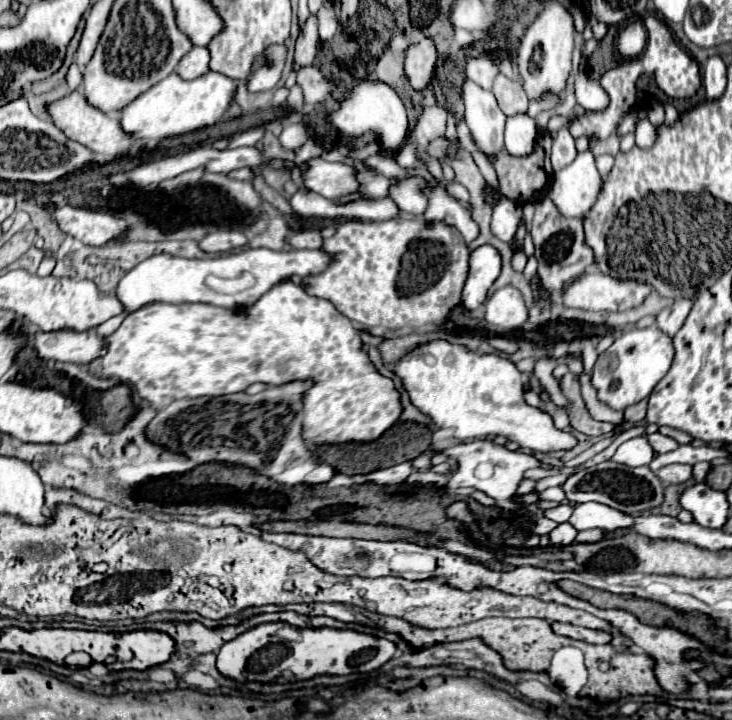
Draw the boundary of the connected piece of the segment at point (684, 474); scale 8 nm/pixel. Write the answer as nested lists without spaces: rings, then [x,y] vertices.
[[[670,464],[658,470],[658,478],[666,480],[668,484],[680,484],[682,480],[692,478],[692,466],[686,464]]]

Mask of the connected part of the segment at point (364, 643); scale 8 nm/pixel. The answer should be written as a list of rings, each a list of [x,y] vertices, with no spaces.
[[[282,622],[260,624],[236,636],[234,640],[226,642],[218,652],[216,666],[224,676],[234,678],[238,682],[246,682],[246,680],[272,682],[286,670],[294,672],[298,680],[306,680],[318,674],[372,672],[382,664],[386,664],[396,652],[394,642],[386,638],[362,634],[356,630],[338,630],[338,628],[324,628],[324,626],[304,628],[304,638],[300,630],[302,628],[282,624]]]

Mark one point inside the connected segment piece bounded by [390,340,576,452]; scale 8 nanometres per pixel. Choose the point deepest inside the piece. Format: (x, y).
(476, 395)

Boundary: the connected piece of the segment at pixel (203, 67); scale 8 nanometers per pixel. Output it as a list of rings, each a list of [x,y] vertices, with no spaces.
[[[194,48],[190,50],[178,64],[176,72],[184,78],[184,80],[194,80],[198,76],[204,76],[210,72],[210,52],[208,48]]]

